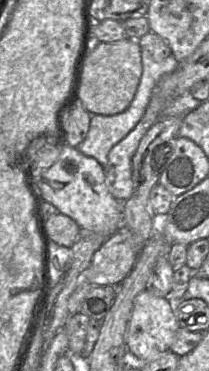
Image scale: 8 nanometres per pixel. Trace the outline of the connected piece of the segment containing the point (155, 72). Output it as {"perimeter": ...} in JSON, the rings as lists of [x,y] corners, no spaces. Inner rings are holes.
{"perimeter":[[[141,51],[141,57],[142,75],[139,86],[130,105],[123,112],[115,115],[91,115],[87,136],[77,147],[75,147],[82,154],[96,159],[102,166],[107,164],[108,154],[111,148],[125,138],[142,119],[159,81],[164,76],[174,72],[179,64],[172,54],[160,62],[153,60],[150,53],[147,51]]]}

